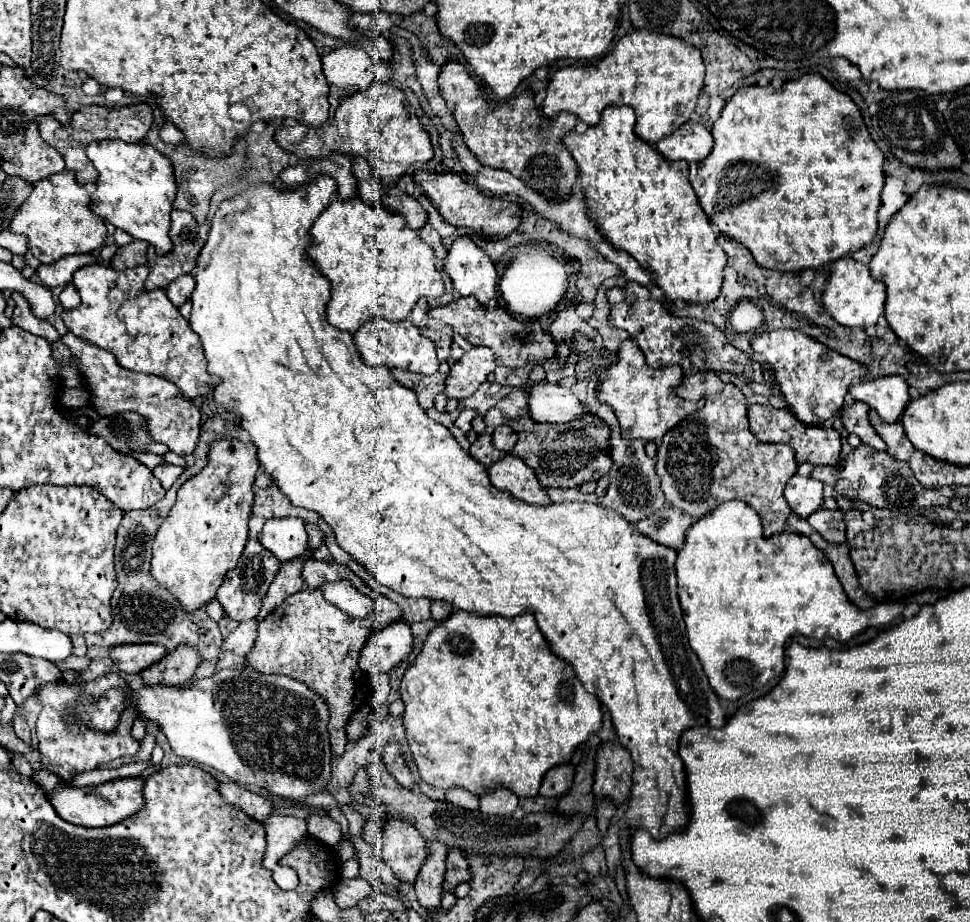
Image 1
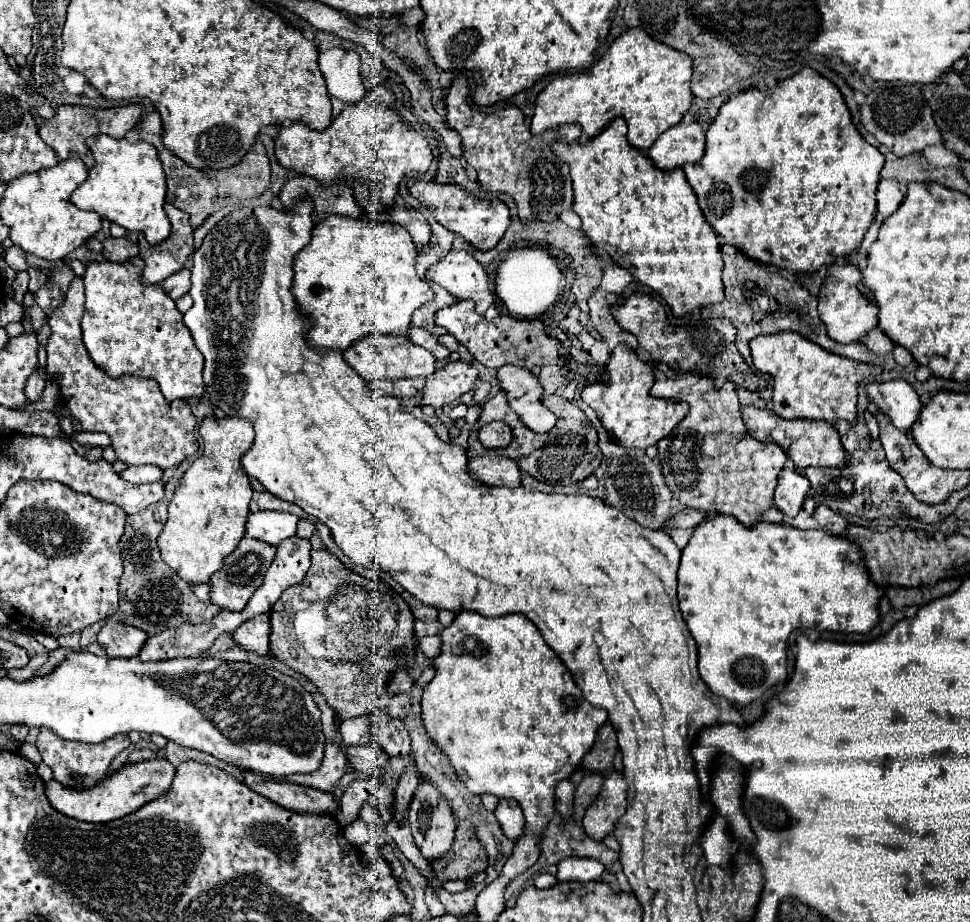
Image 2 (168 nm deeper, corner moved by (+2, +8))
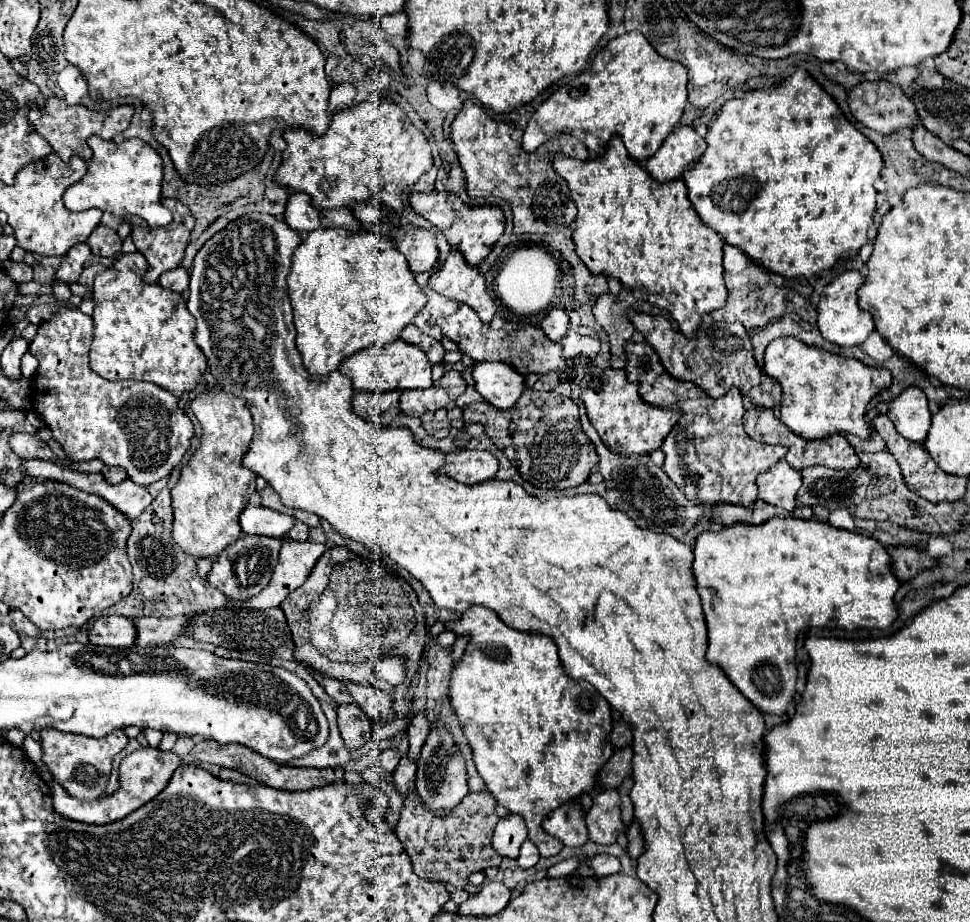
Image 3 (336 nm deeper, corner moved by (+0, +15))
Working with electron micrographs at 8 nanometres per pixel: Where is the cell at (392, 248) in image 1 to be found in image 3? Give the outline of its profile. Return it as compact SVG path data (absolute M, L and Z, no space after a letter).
M317 229L315 233L309 233L293 253L287 287L297 329L295 345L301 353L303 367L311 375L321 377L335 371L341 361L365 347L387 345L399 339L401 331L427 303L411 269L407 269L407 259L391 245L391 241L379 239L373 233L349 235L345 229Z

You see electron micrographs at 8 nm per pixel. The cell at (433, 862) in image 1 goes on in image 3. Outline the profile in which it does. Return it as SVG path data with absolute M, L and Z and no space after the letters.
M441 723L433 725L433 729L429 731L429 737L423 743L421 755L419 755L419 771L417 771L417 779L415 779L415 787L419 791L421 801L437 813L449 811L453 809L467 793L467 765L465 759L461 757L461 751L453 739L453 733L449 729L445 729Z

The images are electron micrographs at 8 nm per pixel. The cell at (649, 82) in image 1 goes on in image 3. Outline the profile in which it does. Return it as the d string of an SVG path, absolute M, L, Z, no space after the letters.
M625 33L611 39L593 59L587 73L573 77L559 87L533 113L523 133L523 149L537 151L551 135L569 133L583 141L589 151L603 155L609 141L619 135L635 161L647 161L671 129L679 123L687 103L687 69L659 57L641 33Z

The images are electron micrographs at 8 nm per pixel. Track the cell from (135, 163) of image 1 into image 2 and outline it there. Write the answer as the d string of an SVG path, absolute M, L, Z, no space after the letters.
M107 134L89 136L87 146L93 152L95 166L89 170L89 178L73 192L71 202L81 210L109 218L129 232L143 232L151 246L165 240L171 224L163 210L167 186L157 150L147 142L127 142L125 138L117 140Z

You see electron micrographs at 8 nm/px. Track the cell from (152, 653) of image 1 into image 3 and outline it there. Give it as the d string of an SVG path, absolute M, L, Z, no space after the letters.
M101 615L89 629L91 645L105 647L131 647L135 643L137 631L133 621L123 615Z

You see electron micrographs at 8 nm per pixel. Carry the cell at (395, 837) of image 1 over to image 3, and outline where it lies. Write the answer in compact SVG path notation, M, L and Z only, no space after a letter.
M421 709L419 713L415 713L413 721L409 723L407 735L409 735L409 755L411 759L417 759L421 753L421 745L427 739L429 733L429 721L427 721L427 711Z

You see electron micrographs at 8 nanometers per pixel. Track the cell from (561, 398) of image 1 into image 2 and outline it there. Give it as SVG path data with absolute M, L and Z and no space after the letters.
M501 366L497 370L501 388L509 396L511 408L519 414L521 422L533 432L549 432L555 426L555 414L543 404L543 386L539 376L525 368Z

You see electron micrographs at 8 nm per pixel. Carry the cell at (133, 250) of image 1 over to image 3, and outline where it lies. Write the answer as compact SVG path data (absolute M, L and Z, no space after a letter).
M99 225L87 239L87 245L91 247L93 255L101 255L101 257L117 257L121 253L121 245L123 241L119 239L117 231Z

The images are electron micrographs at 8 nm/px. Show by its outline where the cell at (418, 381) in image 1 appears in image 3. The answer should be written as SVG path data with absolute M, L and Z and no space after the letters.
M353 393L351 407L355 415L371 425L385 427L385 423L399 413L397 401L399 393Z

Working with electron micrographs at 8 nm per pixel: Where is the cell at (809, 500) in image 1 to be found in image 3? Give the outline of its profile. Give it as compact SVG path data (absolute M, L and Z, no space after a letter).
M781 459L777 465L767 469L757 477L757 489L759 489L759 499L783 507L787 511L795 509L795 493L801 487L801 473L791 469L785 459Z

